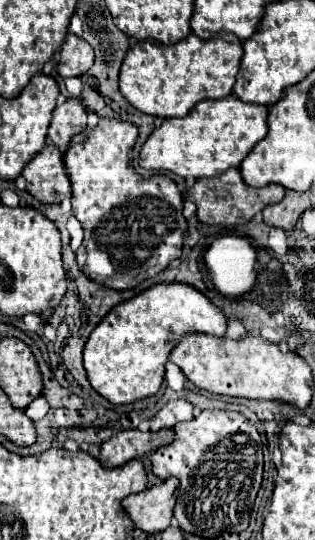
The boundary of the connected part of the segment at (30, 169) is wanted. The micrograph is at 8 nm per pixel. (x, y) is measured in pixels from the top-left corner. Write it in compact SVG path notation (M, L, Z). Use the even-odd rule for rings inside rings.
M47 141L47 145L23 169L27 191L43 203L61 203L63 199L69 199L71 183L65 171L63 153Z

